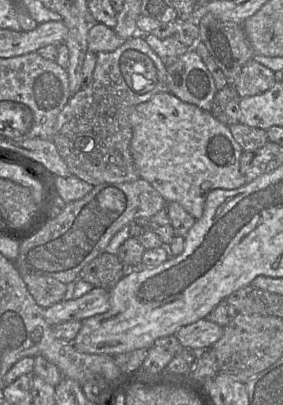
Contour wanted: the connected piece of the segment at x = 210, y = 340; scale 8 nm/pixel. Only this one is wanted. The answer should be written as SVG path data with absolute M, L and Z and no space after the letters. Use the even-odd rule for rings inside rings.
M207 318L182 326L176 337L185 349L202 352L210 349L223 335L224 327Z

